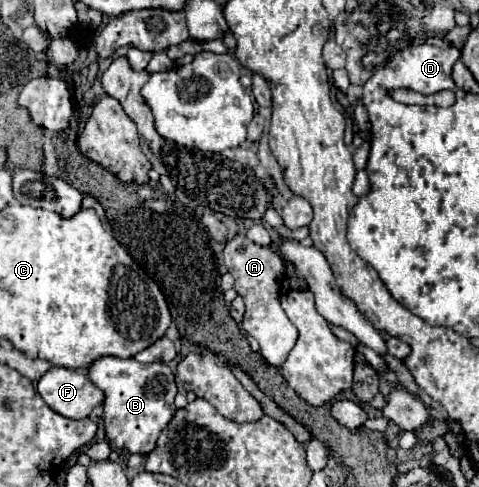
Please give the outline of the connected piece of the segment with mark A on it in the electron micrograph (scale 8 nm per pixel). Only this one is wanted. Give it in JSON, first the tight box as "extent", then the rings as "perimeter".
{"extent":[224,235,298,367],"perimeter":[[[244,235],[234,237],[224,247],[224,265],[234,275],[236,283],[234,289],[246,301],[246,315],[242,329],[252,335],[260,343],[260,355],[274,367],[282,367],[288,359],[288,353],[296,345],[298,329],[288,321],[286,313],[280,307],[280,293],[278,281],[284,277],[284,261],[276,255],[270,247],[258,247],[256,243],[248,241]]]}

